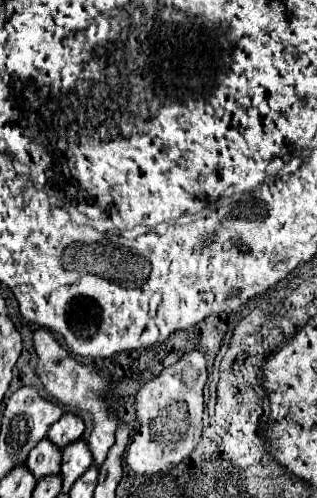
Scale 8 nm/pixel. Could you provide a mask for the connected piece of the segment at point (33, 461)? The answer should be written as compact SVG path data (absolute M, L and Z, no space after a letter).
M43 438L43 442L39 442L39 446L35 446L27 458L27 464L31 468L31 472L35 474L35 478L43 478L49 474L59 474L59 466L61 466L61 454L63 450L59 450L57 446L51 446L51 442L47 442Z

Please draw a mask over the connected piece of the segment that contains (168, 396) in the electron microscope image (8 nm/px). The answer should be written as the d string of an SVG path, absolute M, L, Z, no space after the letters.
M195 348L181 356L181 360L165 368L159 376L149 380L137 394L137 428L125 452L125 462L135 474L167 472L171 466L185 460L201 438L203 416L203 386L207 382L205 352Z

